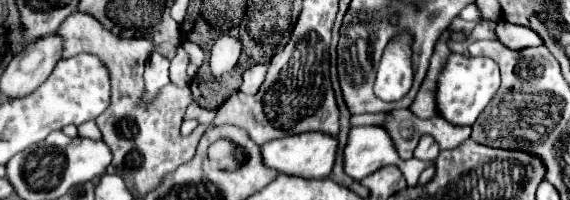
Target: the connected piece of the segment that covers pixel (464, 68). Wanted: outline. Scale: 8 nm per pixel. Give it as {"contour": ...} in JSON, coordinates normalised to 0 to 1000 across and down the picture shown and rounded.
{"contour":[[[789,265],[775,365],[768,375],[765,425],[765,535],[772,585],[779,585],[793,625],[821,625],[828,635],[839,575],[863,505],[867,465],[877,435],[877,355],[870,315],[856,285],[814,285],[807,265]]]}

